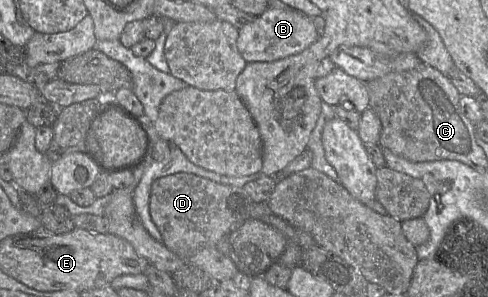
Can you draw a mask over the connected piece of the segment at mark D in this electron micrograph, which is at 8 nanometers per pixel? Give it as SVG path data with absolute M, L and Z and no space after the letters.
M176 173L155 180L149 211L162 235L162 243L182 259L205 247L216 248L226 235L233 235L248 218L253 200L243 188L219 184L191 173Z

